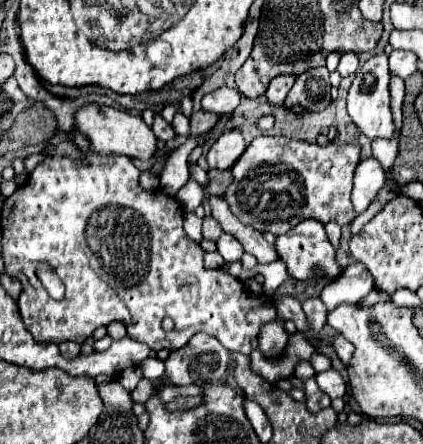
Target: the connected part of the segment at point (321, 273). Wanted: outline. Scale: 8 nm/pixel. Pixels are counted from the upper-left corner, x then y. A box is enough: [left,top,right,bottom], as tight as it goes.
[275,220,341,284]

